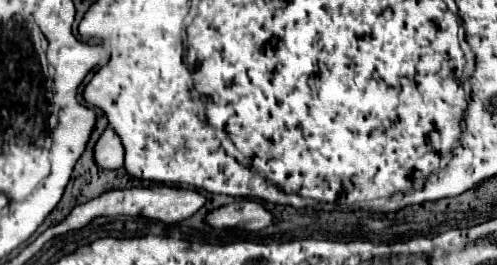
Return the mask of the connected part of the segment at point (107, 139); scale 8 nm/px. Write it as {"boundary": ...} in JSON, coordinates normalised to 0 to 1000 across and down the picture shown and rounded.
{"boundary":[[[217,483],[205,498],[201,528],[189,551],[189,604],[201,634],[213,634],[213,642],[237,642],[245,626],[249,558],[241,528],[229,513],[229,498],[221,498]]]}

